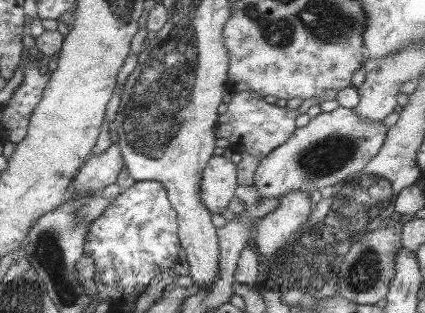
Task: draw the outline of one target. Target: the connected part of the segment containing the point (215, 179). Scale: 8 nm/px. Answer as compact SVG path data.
M217 156L204 171L202 197L211 212L221 214L232 201L238 183L238 166L230 159Z

